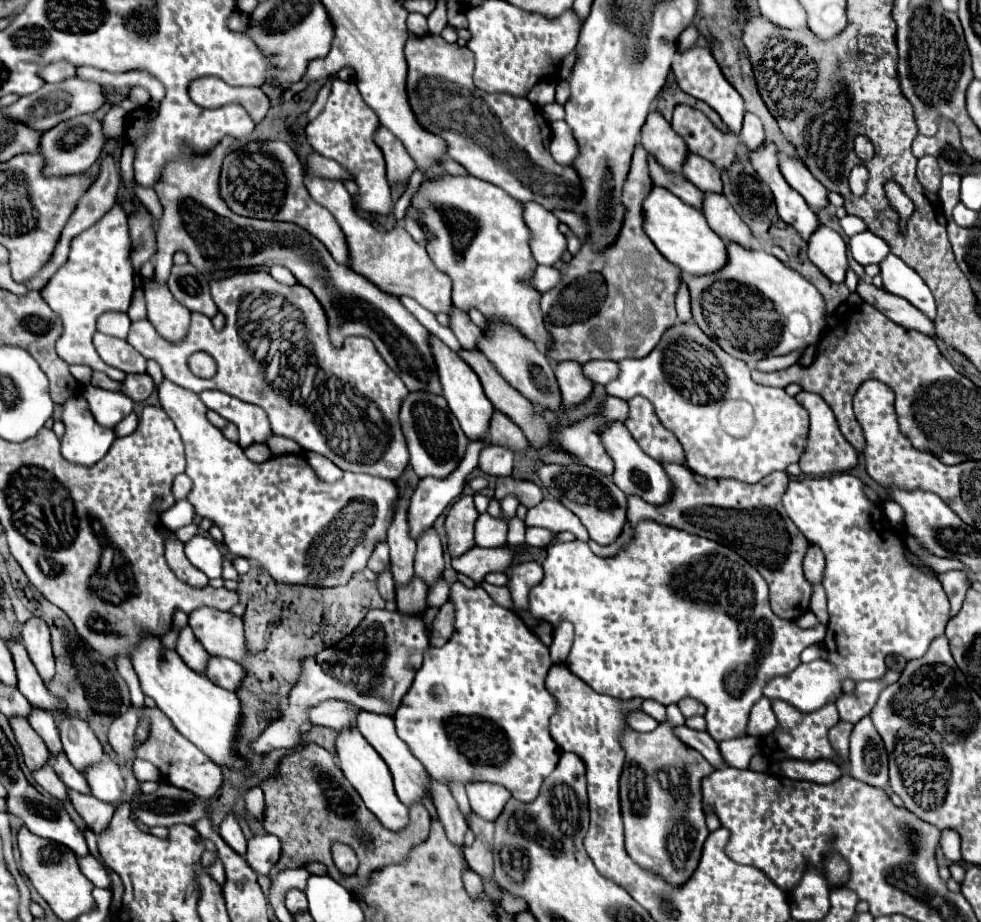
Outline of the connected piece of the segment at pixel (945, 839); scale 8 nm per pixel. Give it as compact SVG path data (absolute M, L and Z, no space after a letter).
M945 829L945 831L941 833L941 849L943 849L945 857L951 859L951 861L955 861L955 863L961 861L961 851L959 851L959 847L961 847L961 837L959 837L959 833L953 831L953 829Z

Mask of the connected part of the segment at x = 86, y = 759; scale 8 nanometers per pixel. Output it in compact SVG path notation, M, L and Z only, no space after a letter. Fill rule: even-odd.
M65 715L59 721L59 735L63 751L75 769L89 769L103 759L103 747L85 721Z

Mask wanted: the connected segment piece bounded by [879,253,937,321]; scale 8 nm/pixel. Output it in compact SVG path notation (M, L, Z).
M889 253L879 263L879 267L881 267L881 277L883 277L883 289L907 299L923 315L927 315L931 321L935 321L935 317L937 317L935 299L931 295L931 289L925 285L925 281L919 277L919 273L915 269L911 269L905 261L901 261L893 253Z

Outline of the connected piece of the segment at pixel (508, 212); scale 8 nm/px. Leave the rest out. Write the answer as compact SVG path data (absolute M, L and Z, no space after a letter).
M441 175L439 179L425 181L421 183L411 203L417 209L425 211L425 225L429 227L431 233L435 233L435 239L427 245L427 253L433 259L435 267L449 275L453 283L453 305L463 313L477 309L487 319L505 321L507 325L517 327L529 341L539 343L543 349L549 349L553 341L551 335L547 333L547 327L543 325L543 313L539 305L541 293L531 285L531 273L535 273L537 261L531 253L529 245L531 229L527 229L527 223L523 221L523 205L509 197L497 185L485 183L471 175L469 177Z

